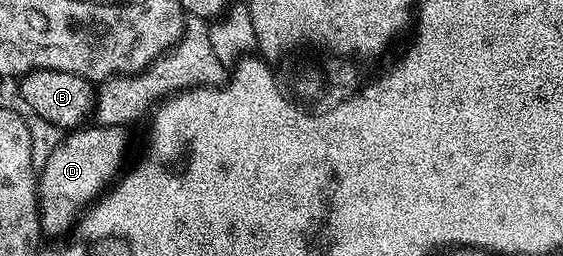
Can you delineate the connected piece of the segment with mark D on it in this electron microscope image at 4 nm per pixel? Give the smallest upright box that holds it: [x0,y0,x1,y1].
[39,124,128,238]

